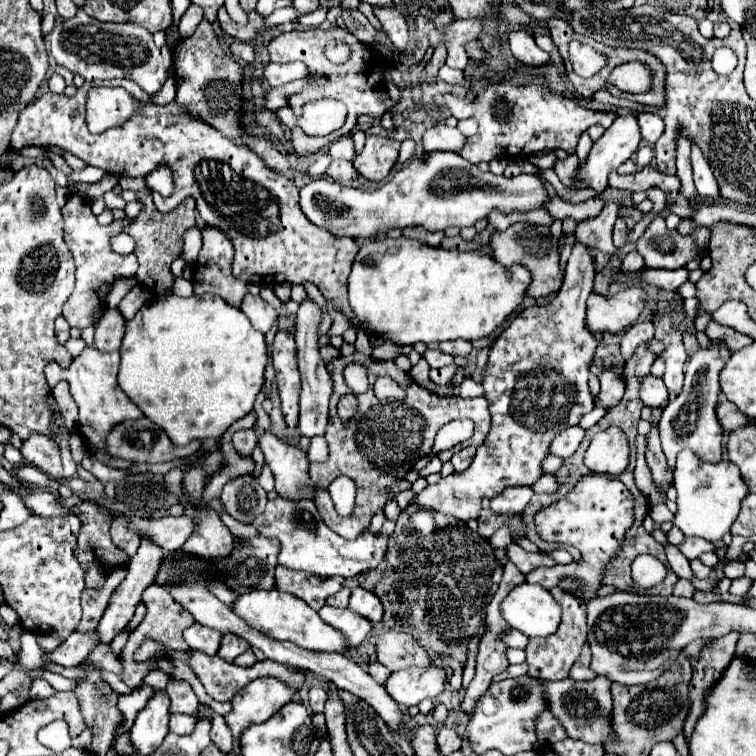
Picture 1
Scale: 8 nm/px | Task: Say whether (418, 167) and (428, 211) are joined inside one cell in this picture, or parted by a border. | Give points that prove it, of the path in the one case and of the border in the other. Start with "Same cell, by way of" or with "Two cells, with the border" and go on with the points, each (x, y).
Same cell, by way of (417, 190)

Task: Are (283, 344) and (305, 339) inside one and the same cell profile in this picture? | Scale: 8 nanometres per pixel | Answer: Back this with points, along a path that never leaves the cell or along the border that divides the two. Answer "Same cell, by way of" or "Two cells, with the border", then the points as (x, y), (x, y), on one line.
Two cells, with the border (292, 332), (296, 344), (298, 369), (300, 372), (300, 383), (302, 386), (302, 390), (300, 393), (300, 414), (298, 423)

